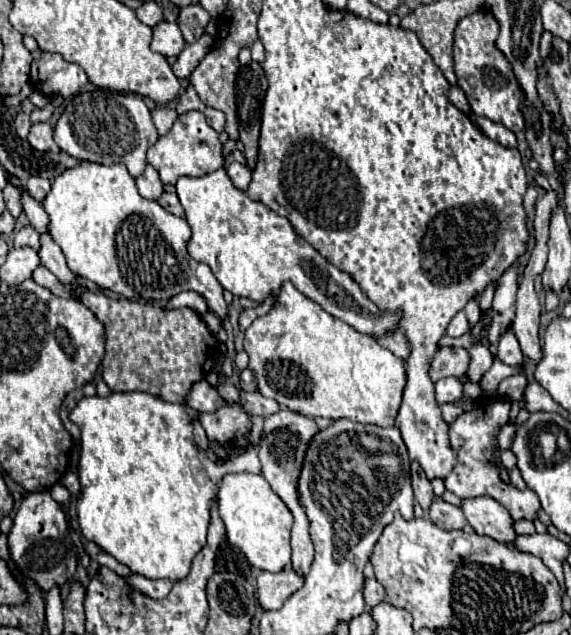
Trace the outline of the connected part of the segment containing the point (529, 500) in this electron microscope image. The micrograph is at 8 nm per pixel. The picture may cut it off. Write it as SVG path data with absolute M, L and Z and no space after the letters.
M506 398L488 400L488 402L476 404L472 412L462 414L456 422L450 424L450 444L458 452L458 462L454 470L448 474L448 478L444 480L444 486L446 490L454 492L460 498L490 496L496 502L500 502L512 514L514 520L520 520L520 518L534 520L540 508L540 500L536 498L536 494L532 494L532 490L516 490L514 486L504 484L500 480L500 472L494 462L494 448L498 446L496 434L508 422L508 412L510 412L510 402Z

